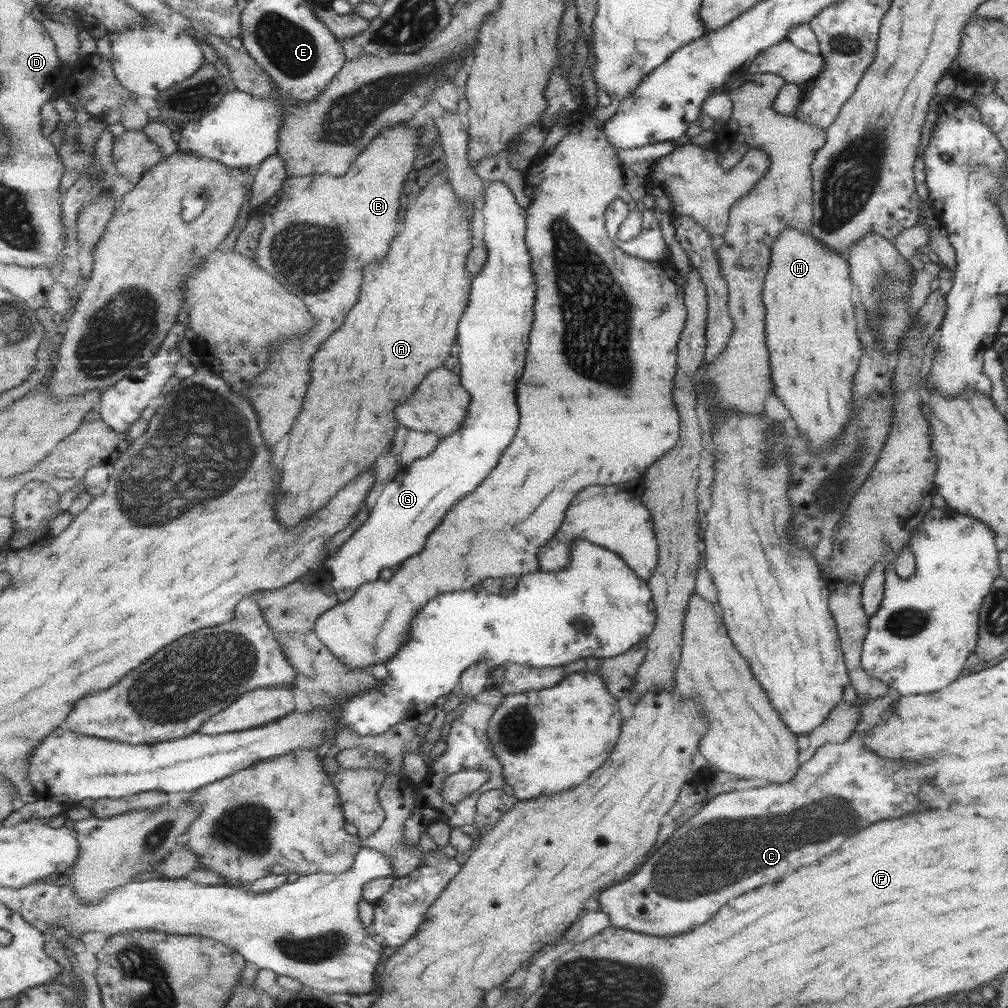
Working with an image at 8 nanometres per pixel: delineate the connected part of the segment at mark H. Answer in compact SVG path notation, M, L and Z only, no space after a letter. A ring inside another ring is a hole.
M784 228L771 245L770 261L760 297L764 306L764 336L769 352L772 393L789 411L788 422L807 439L808 448L814 450L822 450L835 437L839 437L853 413L851 382L861 356L861 346L857 342L853 306L849 300L850 281L845 256L824 246L808 231Z

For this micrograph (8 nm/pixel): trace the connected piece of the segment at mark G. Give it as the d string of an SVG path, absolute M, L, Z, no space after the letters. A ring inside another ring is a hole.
M501 181L490 182L482 194L484 216L484 242L488 248L488 259L481 272L472 282L470 303L459 323L457 346L461 350L460 375L462 385L471 393L471 405L463 427L455 435L444 438L435 450L425 458L410 465L401 466L395 480L387 484L377 506L371 510L362 524L336 555L329 556L323 564L323 572L331 576L331 585L340 602L349 600L362 584L379 580L381 570L391 570L418 555L425 547L429 536L438 528L446 514L494 472L502 454L514 442L520 426L521 414L518 406L518 382L526 370L530 334L534 327L534 306L537 302L537 284L531 268L531 254L525 244L528 212L515 200L515 194Z

